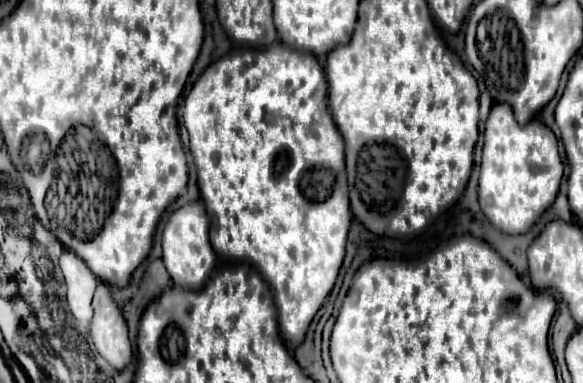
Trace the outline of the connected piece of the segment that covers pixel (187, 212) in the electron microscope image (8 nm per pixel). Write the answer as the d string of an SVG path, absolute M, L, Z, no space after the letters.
M201 200L189 202L169 216L163 228L163 262L177 286L199 290L209 278L217 254L209 242L207 232L209 232L209 218Z

